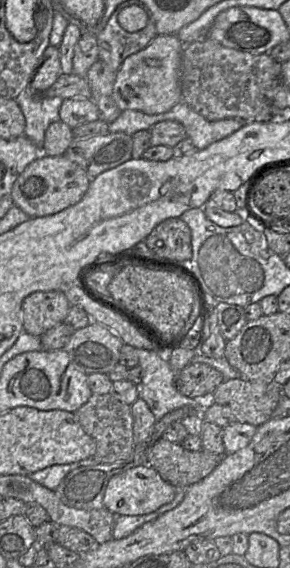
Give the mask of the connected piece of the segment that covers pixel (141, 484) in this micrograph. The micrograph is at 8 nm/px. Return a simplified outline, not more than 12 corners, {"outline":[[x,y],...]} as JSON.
{"outline":[[147,464],[108,481],[114,515],[147,515],[177,488]]}

